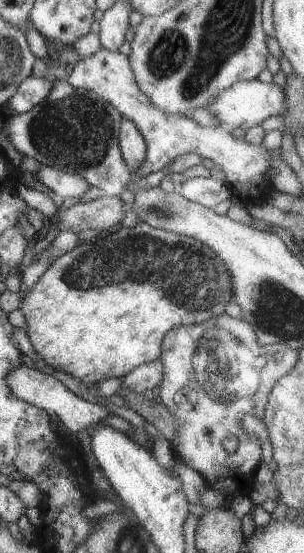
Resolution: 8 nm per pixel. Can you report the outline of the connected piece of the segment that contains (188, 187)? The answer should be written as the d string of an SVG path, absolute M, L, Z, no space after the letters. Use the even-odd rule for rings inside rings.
M213 176L189 178L178 185L177 192L192 202L213 208L221 201L227 201L231 196L231 189L224 181Z

